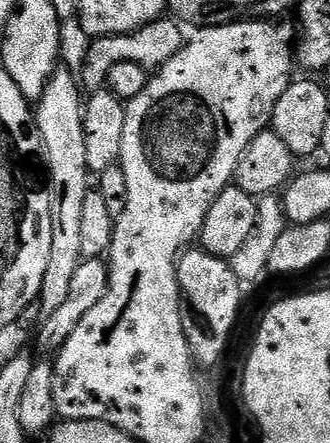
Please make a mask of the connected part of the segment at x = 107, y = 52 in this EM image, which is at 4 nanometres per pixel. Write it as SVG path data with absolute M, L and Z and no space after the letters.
M164 17L133 33L91 39L88 42L87 52L83 55L83 68L78 68L78 78L88 92L94 93L106 84L109 69L113 69L117 61L133 61L133 65L141 65L149 73L154 73L165 66L183 48L185 42L183 32L185 32L184 28L175 19Z

